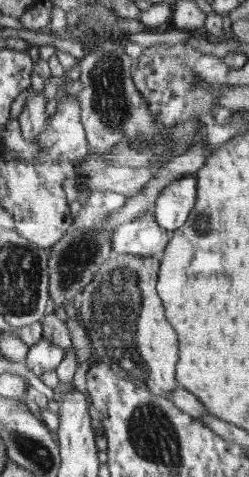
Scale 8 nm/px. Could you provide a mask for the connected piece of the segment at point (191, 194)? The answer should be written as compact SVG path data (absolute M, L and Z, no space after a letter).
M187 174L174 180L156 200L157 223L171 232L187 223L191 211L198 200L198 179Z

